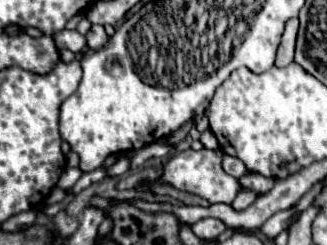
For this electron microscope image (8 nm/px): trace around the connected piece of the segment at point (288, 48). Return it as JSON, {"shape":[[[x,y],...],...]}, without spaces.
{"shape":[[[289,19],[289,21],[287,21],[287,25],[285,25],[283,41],[281,41],[281,45],[279,45],[279,51],[277,51],[277,59],[275,59],[275,65],[277,65],[277,67],[285,67],[285,65],[293,63],[297,29],[299,29],[299,19]]]}

